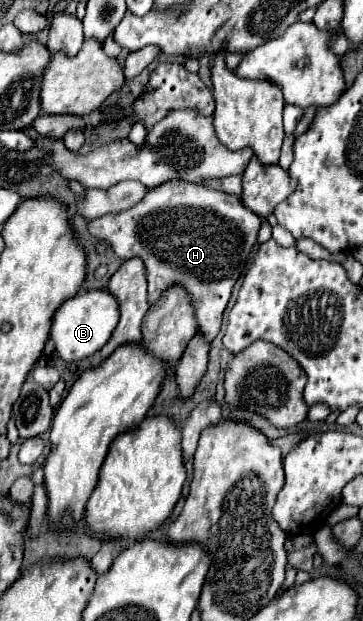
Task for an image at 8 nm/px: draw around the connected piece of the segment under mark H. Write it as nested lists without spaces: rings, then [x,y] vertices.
[[[167,182],[167,186],[149,190],[143,202],[135,204],[133,210],[125,210],[123,214],[111,214],[111,216],[91,220],[89,232],[95,238],[107,240],[113,252],[121,260],[137,256],[145,262],[151,304],[161,296],[161,292],[169,284],[179,284],[185,290],[189,290],[195,302],[193,306],[195,306],[199,330],[211,342],[219,334],[223,310],[227,308],[231,290],[247,264],[251,248],[257,244],[257,234],[259,234],[261,224],[263,224],[263,218],[259,218],[249,208],[245,208],[245,204],[239,198],[231,198],[231,194],[229,196],[219,194],[217,190],[211,190],[205,186],[191,186],[185,182]]]

